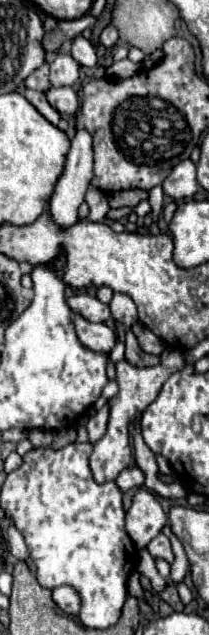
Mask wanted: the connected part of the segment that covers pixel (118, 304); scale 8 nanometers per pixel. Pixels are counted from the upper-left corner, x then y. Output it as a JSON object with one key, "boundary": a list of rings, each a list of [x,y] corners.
{"boundary":[[[115,293],[111,303],[109,303],[109,309],[111,309],[111,315],[115,321],[131,327],[135,321],[137,321],[137,309],[135,309],[135,303],[129,295],[125,293]]]}

